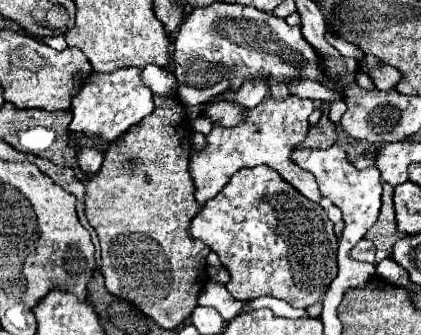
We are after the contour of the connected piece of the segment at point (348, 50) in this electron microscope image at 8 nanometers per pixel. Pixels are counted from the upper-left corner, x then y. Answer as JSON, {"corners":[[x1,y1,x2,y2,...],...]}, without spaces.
{"corners":[[326,33,326,39,330,41,330,45,332,47,336,47,344,57,352,57,352,59,356,59,356,61,362,61,364,59,364,53,356,47,356,45,350,45,348,41,342,41,342,39,338,39,338,37,334,37,334,33]]}

